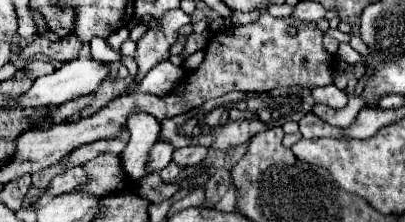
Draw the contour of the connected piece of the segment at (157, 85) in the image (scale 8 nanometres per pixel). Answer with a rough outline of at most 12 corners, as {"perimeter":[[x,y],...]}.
{"perimeter":[[158,63],[138,91],[168,95],[182,79],[182,67]]}

